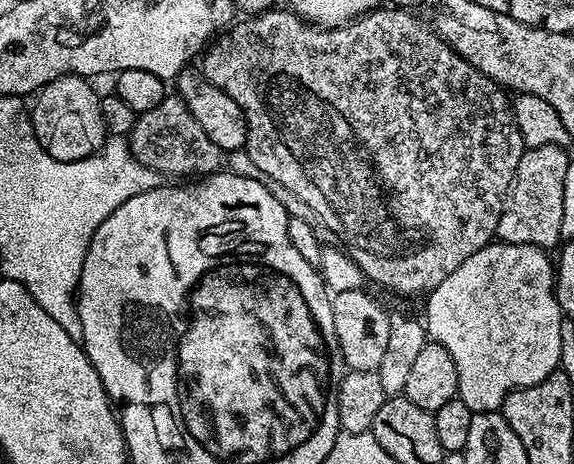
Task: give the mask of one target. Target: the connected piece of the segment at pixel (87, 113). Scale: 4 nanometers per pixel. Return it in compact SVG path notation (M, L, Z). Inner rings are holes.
M75 74L59 76L44 85L34 96L33 111L29 120L43 150L58 162L76 162L98 152L108 136L101 115L100 94L90 86L86 78Z

